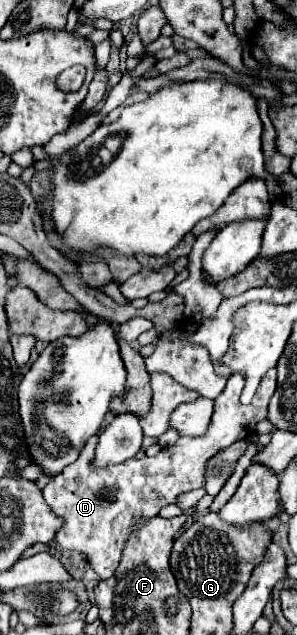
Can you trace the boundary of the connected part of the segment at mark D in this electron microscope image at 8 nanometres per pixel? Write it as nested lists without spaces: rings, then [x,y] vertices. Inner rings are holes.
[[[276,368],[268,370],[268,374],[262,378],[254,400],[248,406],[240,402],[244,382],[246,378],[242,374],[230,376],[226,390],[214,400],[216,408],[206,434],[180,438],[180,442],[176,442],[172,448],[162,448],[154,458],[130,458],[126,464],[122,462],[118,466],[108,466],[106,470],[94,470],[90,466],[90,458],[94,458],[98,436],[90,438],[78,460],[64,468],[64,472],[48,482],[42,490],[46,504],[58,518],[64,520],[64,526],[56,532],[56,542],[64,550],[82,552],[88,558],[90,568],[102,580],[110,578],[122,560],[124,546],[134,528],[156,516],[162,506],[174,504],[180,492],[202,488],[208,458],[212,458],[220,448],[248,438],[256,430],[252,424],[266,418],[268,402],[276,390]]]

